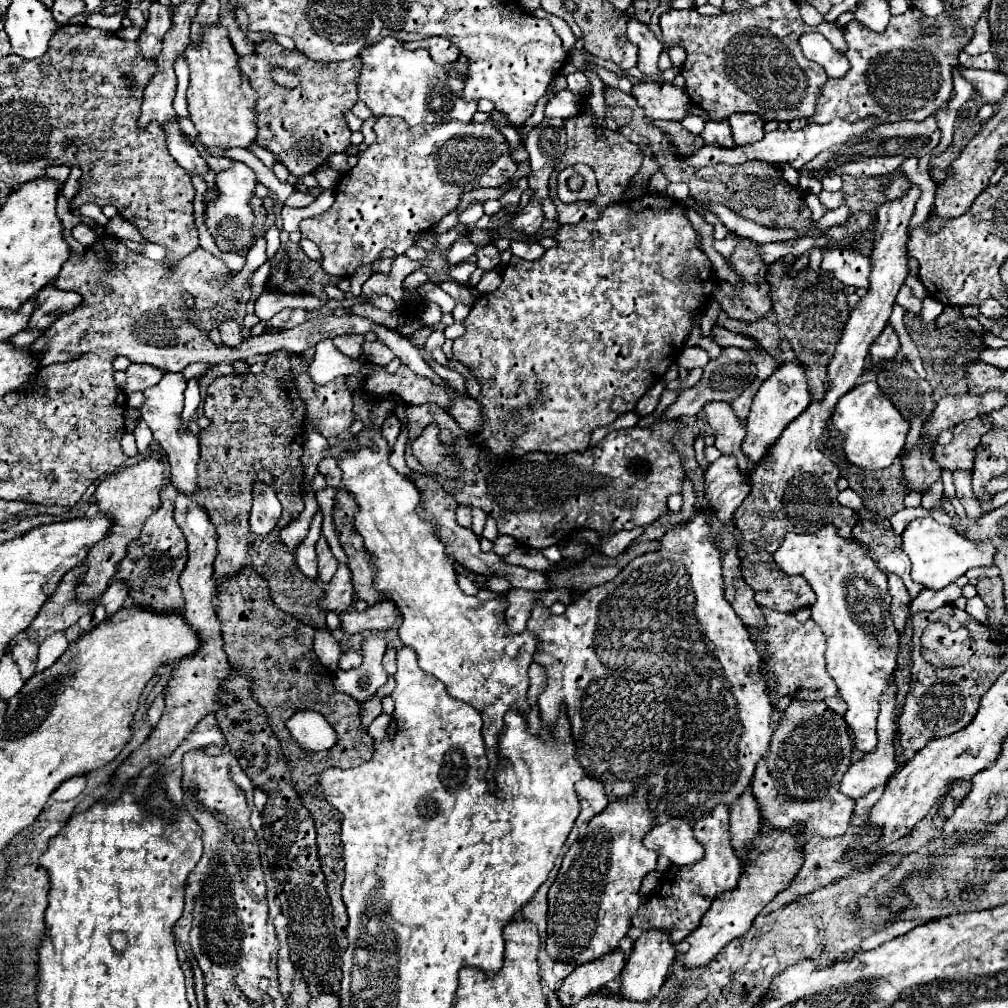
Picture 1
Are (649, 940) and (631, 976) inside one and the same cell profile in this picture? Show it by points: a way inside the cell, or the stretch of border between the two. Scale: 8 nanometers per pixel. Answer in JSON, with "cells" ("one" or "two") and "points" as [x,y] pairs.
{"cells":"one","points":[[642,960]]}

